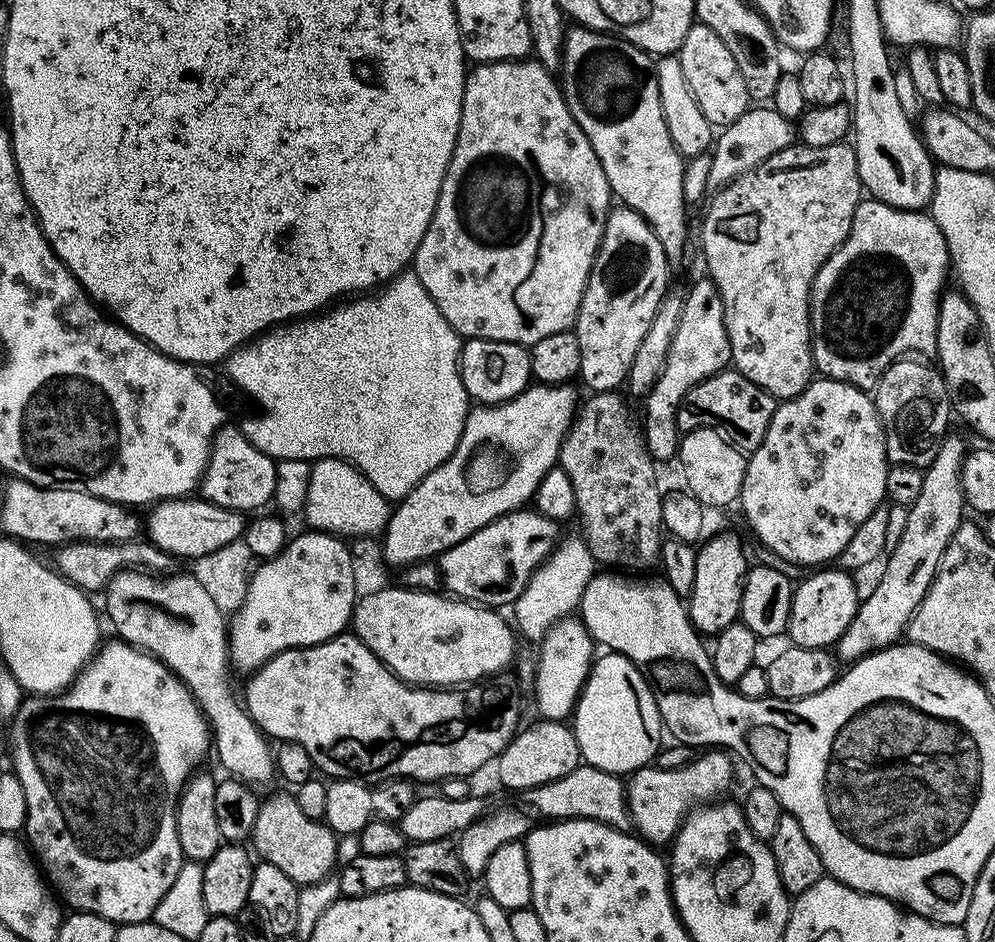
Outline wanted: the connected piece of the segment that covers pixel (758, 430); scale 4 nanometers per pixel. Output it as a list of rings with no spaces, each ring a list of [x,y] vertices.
[[[725,370],[695,384],[688,392],[686,408],[696,415],[697,425],[711,425],[723,432],[741,452],[751,454],[762,446],[762,438],[766,438],[766,430],[770,430],[770,418],[774,418],[777,403],[776,397],[750,382],[750,378],[735,370]]]

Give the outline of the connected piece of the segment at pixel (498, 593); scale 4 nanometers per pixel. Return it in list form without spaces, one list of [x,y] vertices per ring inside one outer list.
[[[535,510],[508,512],[431,560],[407,565],[403,569],[403,587],[447,594],[493,610],[499,609],[499,604],[515,605],[523,597],[537,566],[548,559],[561,539],[560,528],[557,521]]]

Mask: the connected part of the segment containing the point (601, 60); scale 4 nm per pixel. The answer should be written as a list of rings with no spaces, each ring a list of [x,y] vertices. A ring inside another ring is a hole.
[[[572,26],[564,33],[564,57],[558,83],[574,122],[582,126],[582,134],[590,138],[590,146],[594,146],[602,170],[606,170],[606,182],[613,197],[623,207],[642,214],[654,234],[658,234],[669,261],[682,259],[684,247],[688,244],[688,208],[682,190],[686,160],[674,142],[670,142],[670,130],[666,130],[666,118],[662,118],[662,98],[658,94],[653,57],[628,40],[621,40],[619,35]]]

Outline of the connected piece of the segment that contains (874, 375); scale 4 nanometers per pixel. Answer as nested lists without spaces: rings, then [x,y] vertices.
[[[861,199],[860,205],[854,210],[854,218],[846,242],[842,242],[842,246],[838,246],[838,250],[834,250],[834,254],[830,254],[830,258],[826,258],[826,262],[818,270],[810,290],[808,313],[812,323],[812,363],[815,371],[821,377],[841,380],[856,388],[872,390],[875,389],[882,373],[905,354],[935,353],[936,335],[938,334],[938,306],[940,305],[941,295],[945,291],[946,285],[944,283],[947,282],[948,276],[950,280],[950,261],[946,238],[942,234],[942,230],[938,230],[938,226],[932,221],[932,217],[927,211],[911,212],[905,208],[895,208],[881,200]]]

